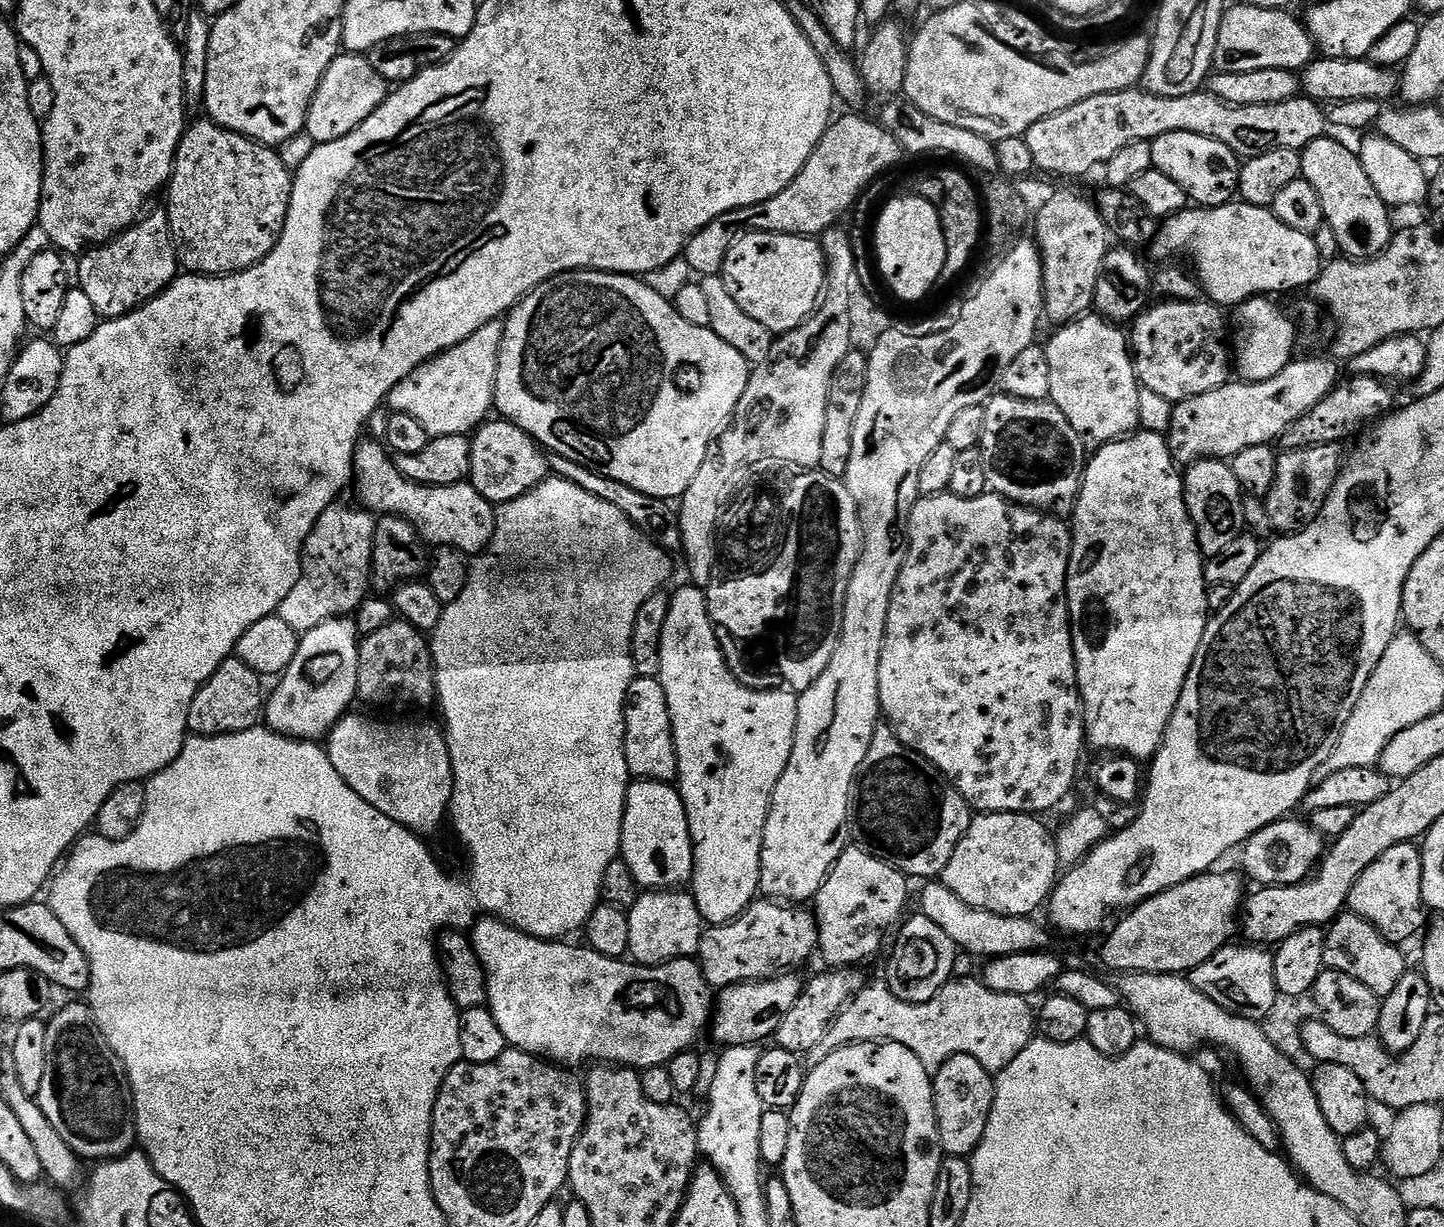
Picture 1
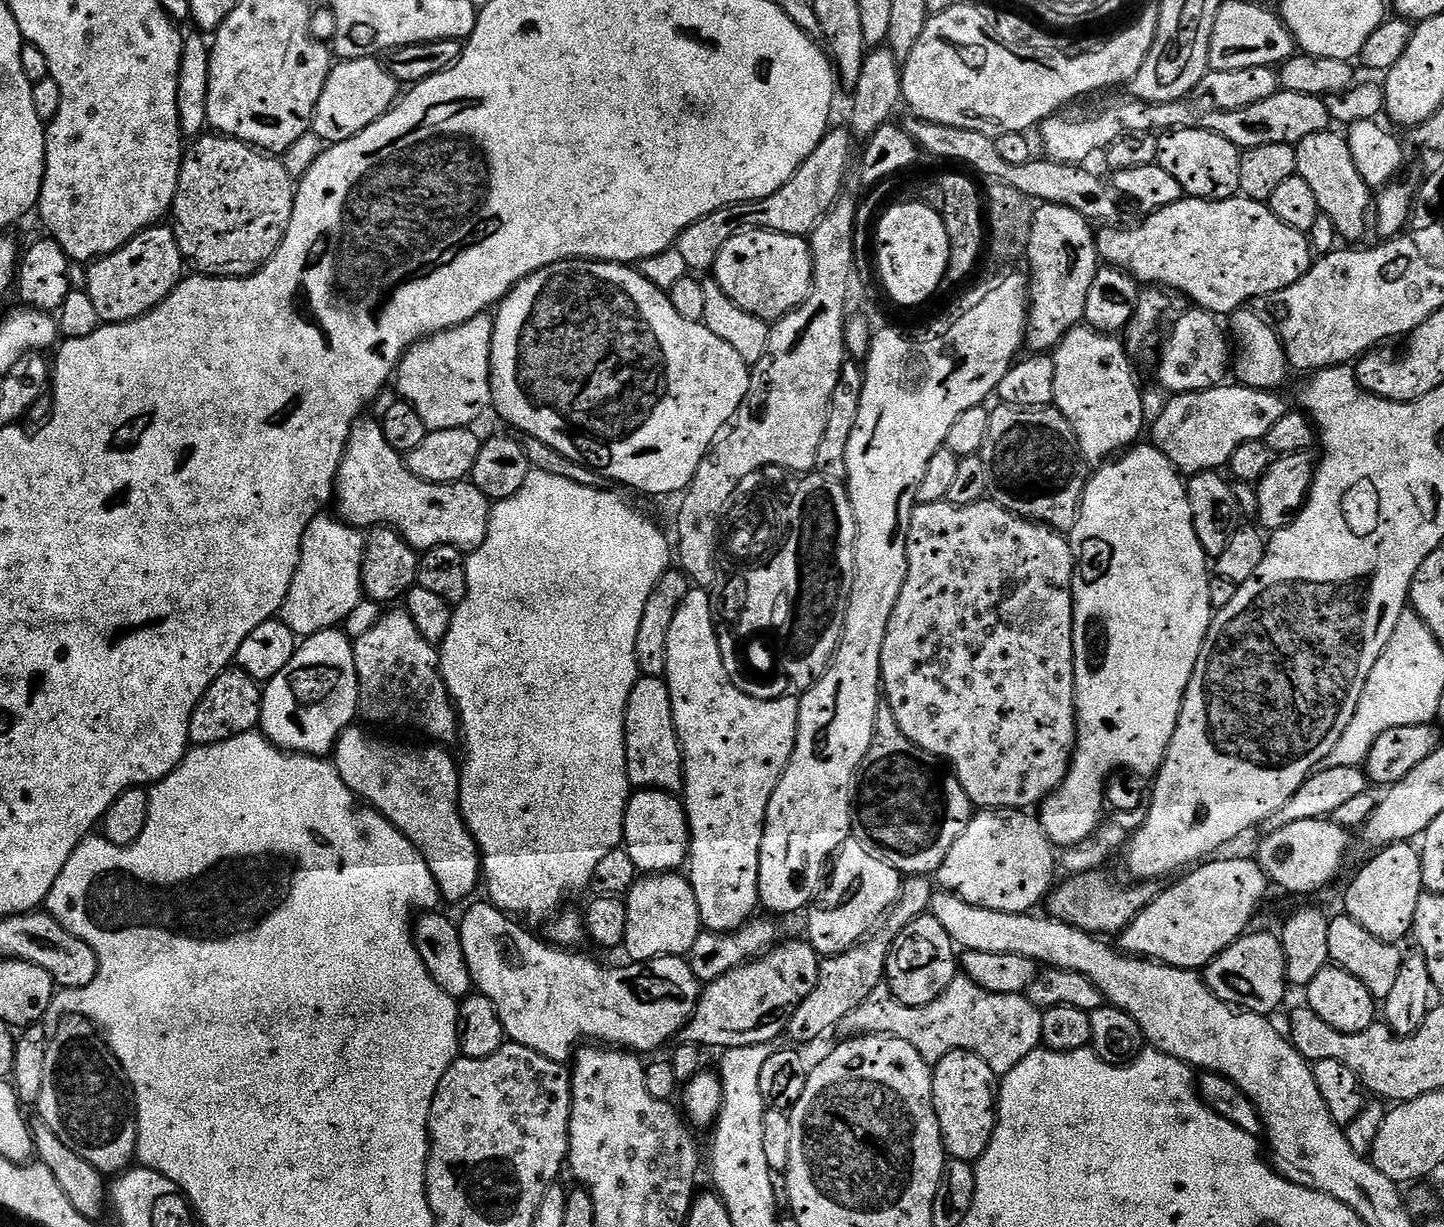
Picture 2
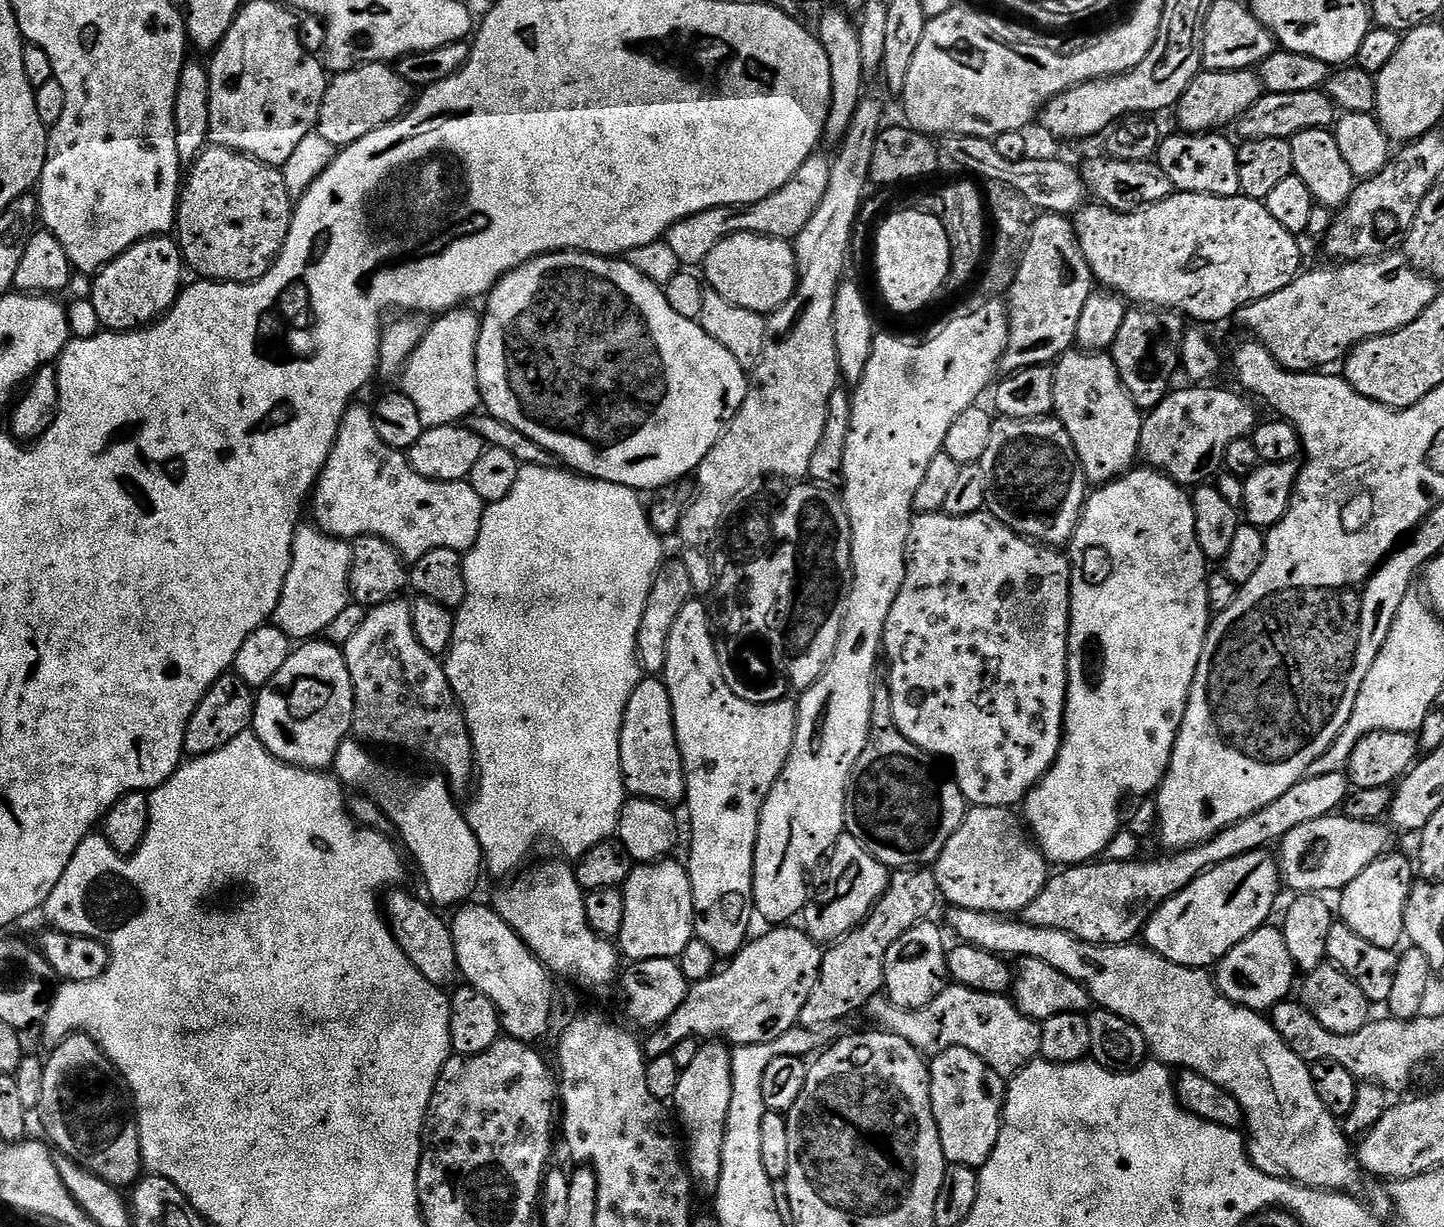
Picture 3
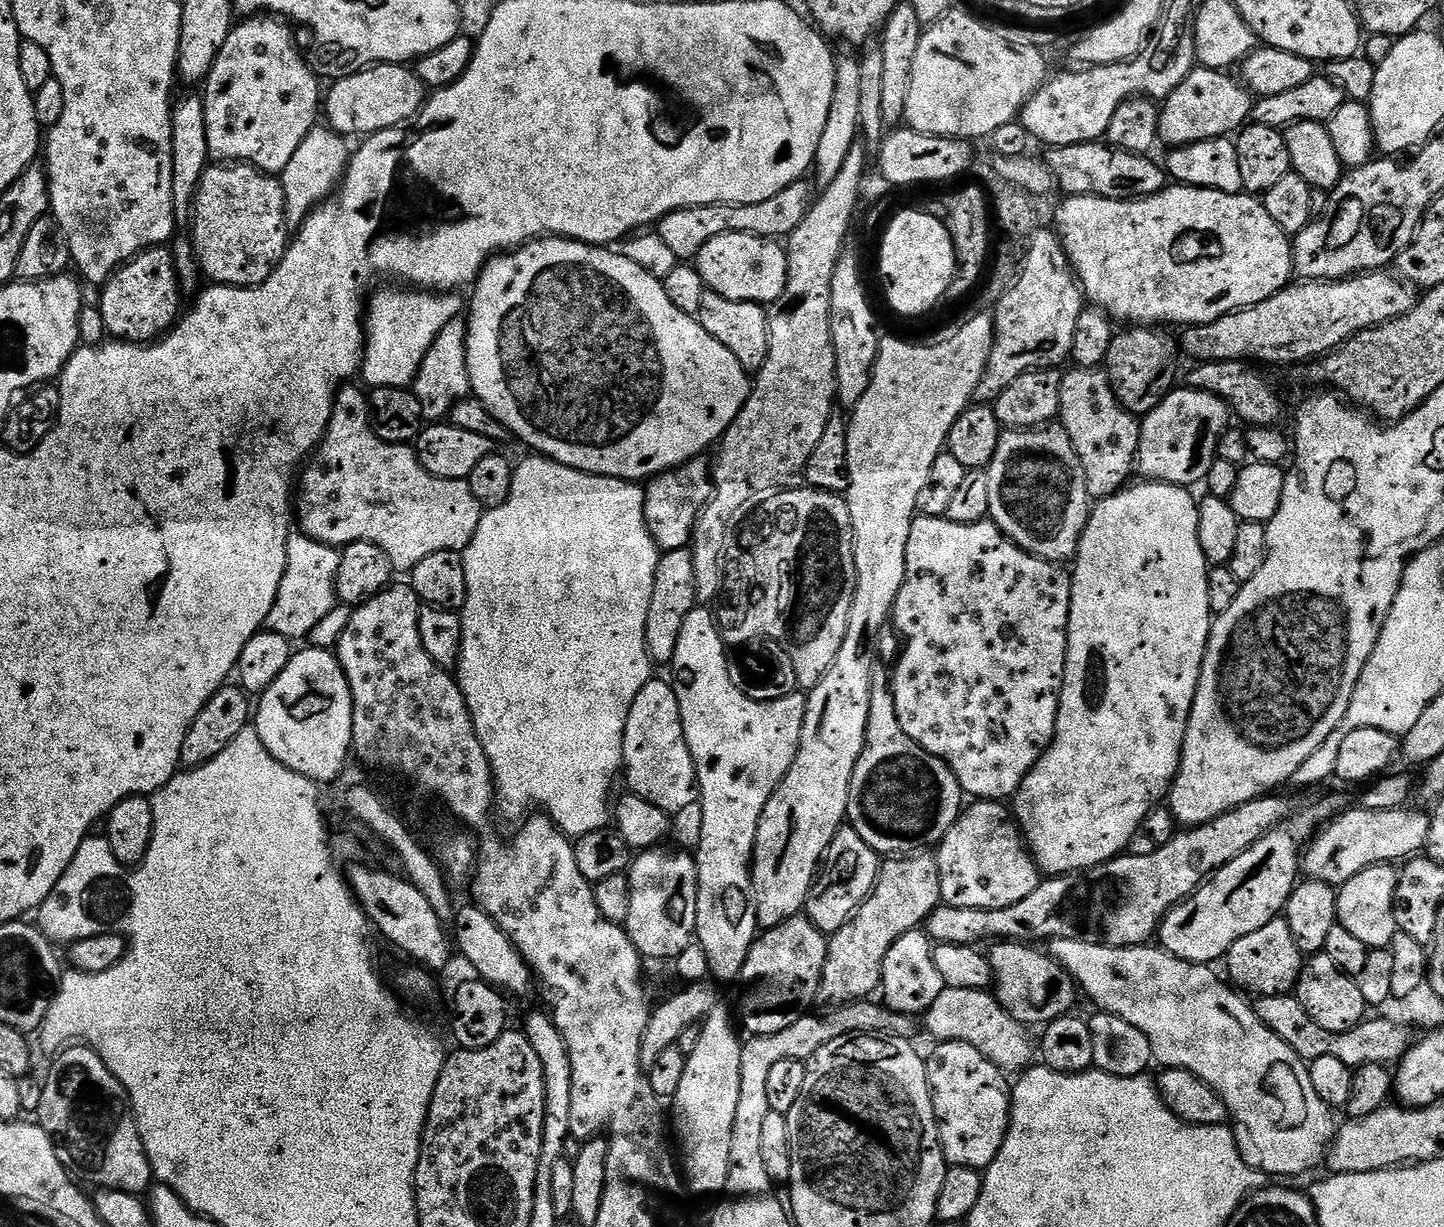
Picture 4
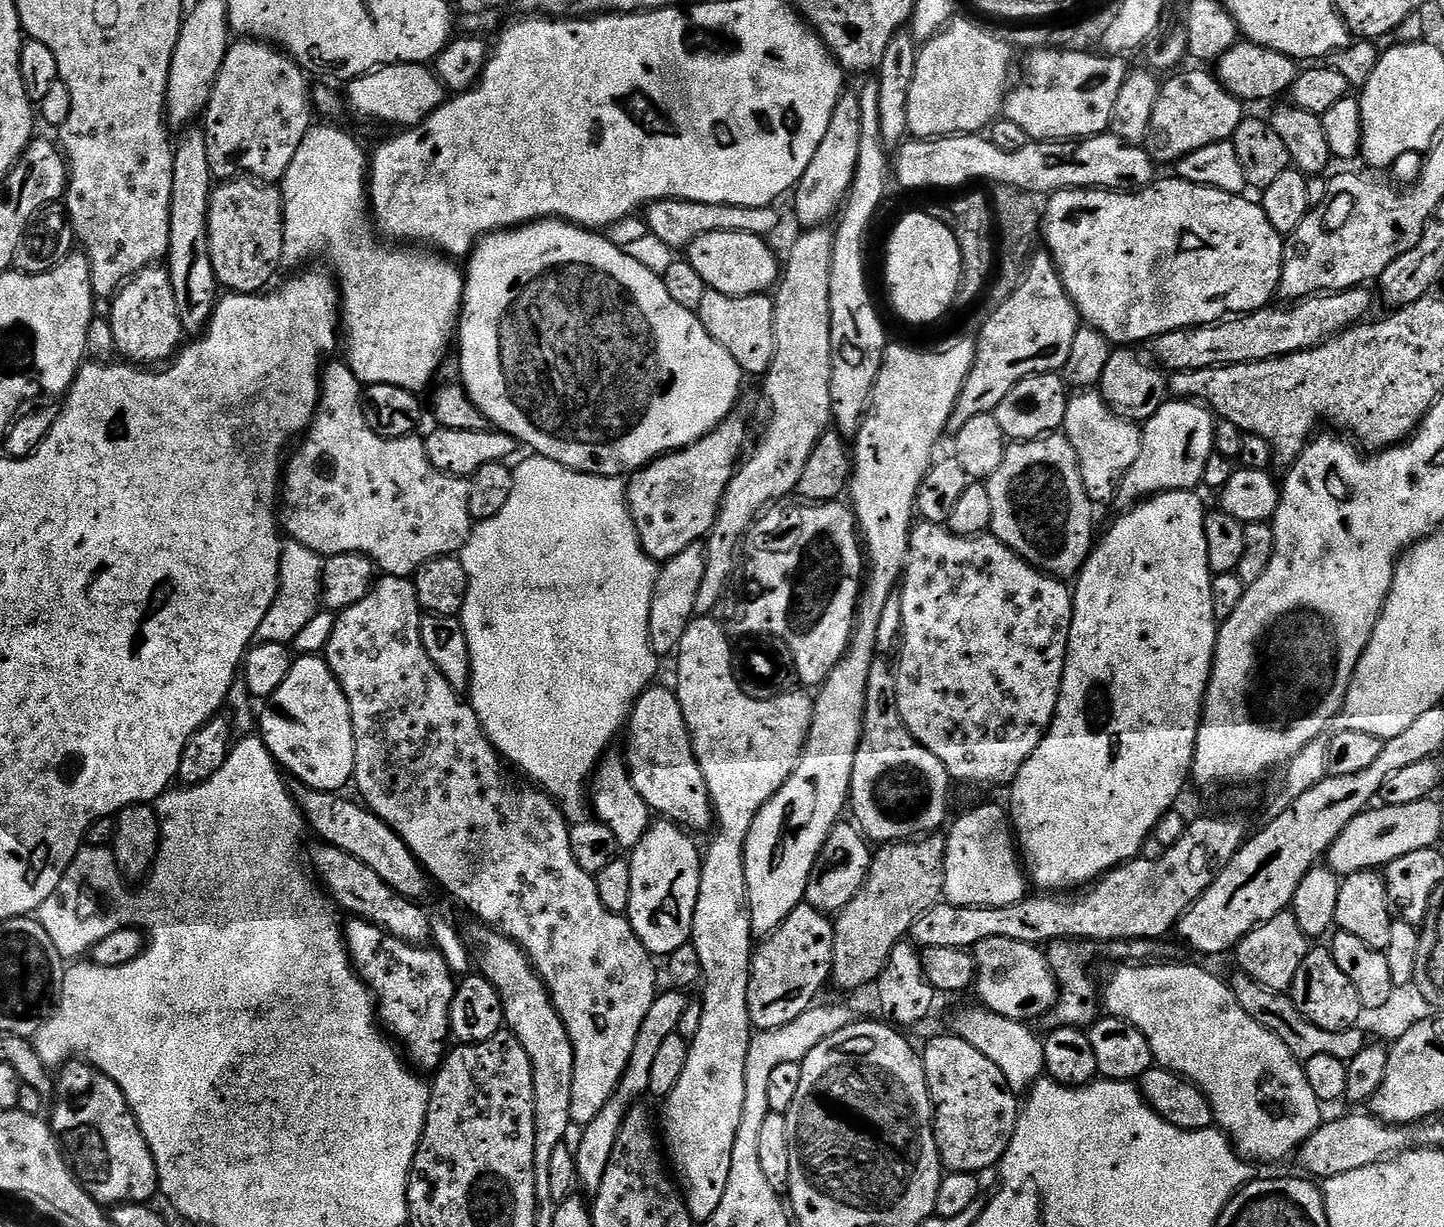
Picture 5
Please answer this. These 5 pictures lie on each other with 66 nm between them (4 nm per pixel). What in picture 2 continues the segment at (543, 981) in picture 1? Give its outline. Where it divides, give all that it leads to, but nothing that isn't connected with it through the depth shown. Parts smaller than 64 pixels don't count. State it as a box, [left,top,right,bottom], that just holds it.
[459,902,702,1064]

